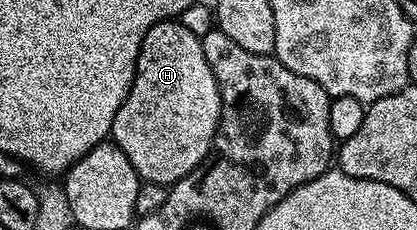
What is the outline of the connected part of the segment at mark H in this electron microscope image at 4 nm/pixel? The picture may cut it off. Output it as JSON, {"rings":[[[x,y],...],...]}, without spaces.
{"rings":[[[181,21],[158,23],[145,33],[145,41],[141,41],[133,85],[121,109],[117,109],[117,117],[113,117],[110,138],[119,146],[121,153],[129,157],[129,165],[133,165],[142,182],[170,185],[200,166],[207,154],[212,154],[222,108],[213,69],[209,61],[205,61],[202,38],[189,33]]]}

